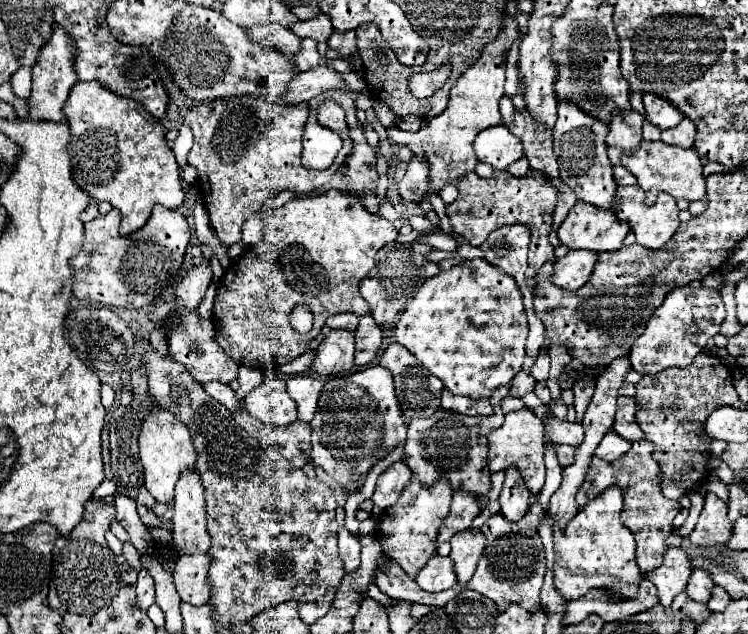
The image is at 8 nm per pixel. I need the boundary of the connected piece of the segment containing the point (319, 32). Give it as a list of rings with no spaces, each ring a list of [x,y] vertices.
[[[320,14],[312,20],[292,24],[290,28],[292,28],[292,32],[296,32],[296,36],[312,38],[316,42],[328,42],[328,38],[334,34],[334,26],[332,26],[332,20],[328,14]]]

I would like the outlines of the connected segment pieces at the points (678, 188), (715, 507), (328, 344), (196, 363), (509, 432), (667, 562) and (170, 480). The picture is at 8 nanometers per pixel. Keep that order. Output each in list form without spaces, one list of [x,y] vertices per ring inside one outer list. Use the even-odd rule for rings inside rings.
[[[660,140],[658,142],[642,142],[638,152],[622,154],[622,166],[628,168],[636,176],[638,186],[642,190],[646,190],[648,198],[658,196],[658,192],[668,192],[676,200],[684,198],[688,202],[706,198],[706,178],[702,174],[704,164],[702,164],[700,154],[694,148],[684,150],[684,148],[668,146]]]
[[[706,494],[704,508],[700,512],[696,528],[690,532],[688,540],[694,546],[714,546],[726,544],[732,534],[732,524],[726,516],[728,508],[716,494]]]
[[[330,330],[316,350],[312,370],[322,376],[350,372],[354,368],[354,332]]]
[[[188,312],[180,324],[174,324],[168,328],[168,340],[170,340],[170,356],[186,366],[186,370],[194,376],[196,382],[208,384],[208,382],[222,382],[230,384],[238,378],[238,364],[224,354],[224,350],[218,346],[218,342],[212,338],[216,336],[210,320],[200,320],[196,312]]]
[[[522,408],[516,412],[508,412],[504,424],[488,432],[488,468],[490,472],[496,472],[506,470],[512,464],[518,466],[530,492],[538,494],[544,486],[544,446],[546,440],[542,432],[542,420],[532,410]]]
[[[668,548],[662,566],[648,572],[648,580],[658,588],[658,598],[662,606],[670,606],[674,596],[686,590],[688,578],[692,574],[690,556],[684,548]]]
[[[156,408],[152,416],[142,424],[140,432],[140,460],[144,464],[144,484],[148,492],[156,498],[156,502],[172,504],[174,502],[174,484],[180,480],[182,472],[196,470],[198,452],[192,446],[190,432],[184,424],[180,424],[170,412]]]

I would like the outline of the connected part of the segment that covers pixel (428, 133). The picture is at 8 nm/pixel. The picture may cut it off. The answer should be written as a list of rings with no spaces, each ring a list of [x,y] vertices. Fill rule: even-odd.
[[[506,14],[498,36],[484,46],[480,58],[452,86],[448,108],[442,114],[430,118],[428,124],[424,122],[422,128],[416,133],[402,132],[396,126],[386,129],[388,138],[392,138],[394,142],[408,144],[414,154],[426,156],[426,160],[430,164],[432,186],[436,192],[440,192],[440,188],[448,182],[456,184],[456,180],[460,176],[464,176],[466,172],[476,168],[478,160],[472,150],[472,140],[476,138],[476,134],[480,130],[502,124],[502,116],[498,112],[498,102],[504,96],[506,54],[510,52],[512,44],[518,42],[518,38],[520,38],[520,26],[516,22],[516,16]]]

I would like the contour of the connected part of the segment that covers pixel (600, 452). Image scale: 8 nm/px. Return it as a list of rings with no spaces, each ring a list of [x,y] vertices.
[[[610,430],[610,432],[602,438],[602,442],[598,444],[598,448],[596,448],[596,456],[600,456],[602,460],[612,462],[612,460],[620,458],[624,452],[628,452],[630,446],[632,446],[632,442],[624,440],[624,438],[618,436],[614,430]]]

